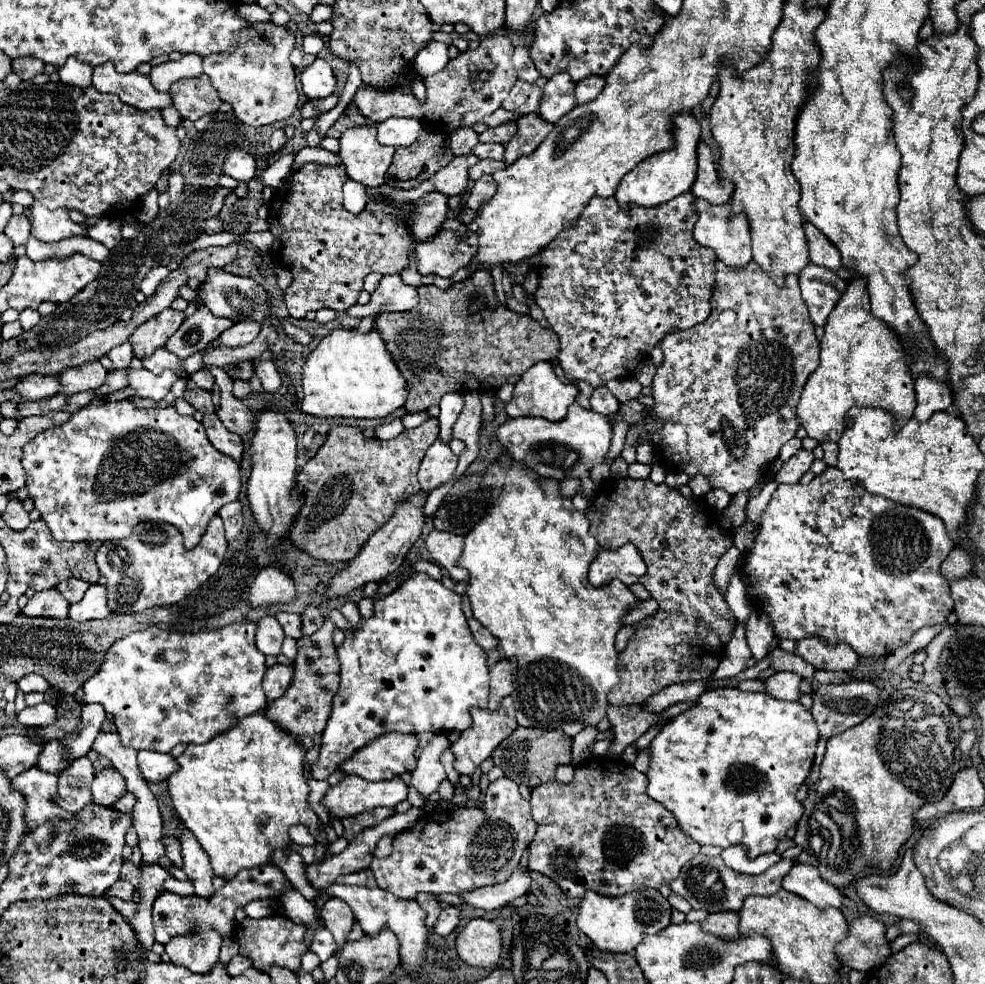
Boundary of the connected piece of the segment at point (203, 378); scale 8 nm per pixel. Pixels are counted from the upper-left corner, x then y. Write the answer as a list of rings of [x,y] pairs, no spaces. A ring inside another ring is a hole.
[[[201,369],[201,371],[197,371],[197,373],[191,373],[191,375],[189,375],[189,379],[191,379],[197,387],[207,389],[207,391],[211,391],[211,389],[213,389],[213,385],[215,385],[215,377],[213,377],[207,369]]]

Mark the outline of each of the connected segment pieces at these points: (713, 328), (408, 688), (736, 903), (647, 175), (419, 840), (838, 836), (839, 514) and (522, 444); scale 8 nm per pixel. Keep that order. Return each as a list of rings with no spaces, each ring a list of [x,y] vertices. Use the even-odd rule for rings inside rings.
[[[717,261],[717,281],[715,281],[715,291],[713,291],[713,297],[711,297],[711,305],[713,305],[713,309],[711,309],[711,315],[707,317],[705,323],[699,323],[699,325],[695,325],[691,329],[685,329],[685,331],[669,333],[661,341],[663,363],[657,367],[657,373],[655,373],[653,385],[651,385],[651,389],[653,389],[651,397],[655,401],[651,413],[661,423],[661,429],[653,431],[649,435],[649,439],[647,439],[647,443],[655,449],[659,465],[665,471],[683,471],[689,477],[703,475],[711,483],[711,487],[721,487],[727,493],[737,495],[741,491],[749,491],[765,475],[767,467],[777,459],[781,445],[795,437],[795,433],[799,429],[799,419],[795,415],[795,407],[799,403],[805,381],[819,367],[821,347],[819,347],[819,341],[815,337],[815,327],[811,325],[811,319],[809,319],[809,313],[807,313],[807,303],[803,301],[803,297],[799,293],[797,275],[789,275],[787,285],[781,289],[781,287],[775,285],[775,281],[755,261],[751,261],[743,269],[731,269],[729,265],[723,265],[723,261]]]
[[[415,573],[411,575],[407,581],[403,581],[393,593],[381,597],[375,601],[373,605],[373,615],[371,617],[361,617],[359,625],[357,627],[347,627],[345,631],[345,641],[341,645],[337,645],[337,655],[339,655],[339,663],[341,663],[341,685],[333,697],[333,713],[331,713],[331,719],[327,721],[327,729],[323,731],[323,745],[321,745],[321,753],[319,753],[319,759],[317,763],[313,765],[311,773],[315,779],[327,779],[331,773],[335,773],[339,769],[339,765],[349,759],[355,751],[359,751],[361,747],[369,745],[371,741],[375,741],[377,737],[385,735],[385,733],[425,733],[425,731],[431,731],[431,733],[447,733],[451,729],[459,729],[459,731],[465,731],[469,729],[471,725],[471,709],[473,707],[479,707],[479,709],[485,709],[487,707],[487,701],[489,701],[489,669],[487,669],[487,655],[485,651],[473,641],[473,635],[471,635],[471,629],[467,625],[467,617],[463,615],[463,609],[461,609],[461,597],[447,589],[441,581],[435,581],[431,579],[427,573]]]
[[[697,855],[693,857],[683,869],[681,875],[671,883],[671,891],[685,897],[693,909],[705,909],[709,913],[719,911],[739,911],[743,907],[745,897],[749,895],[773,895],[781,889],[781,881],[787,875],[787,871],[793,867],[791,859],[781,859],[773,867],[769,867],[761,875],[745,875],[739,871],[733,871],[723,863],[721,857],[707,857]]]
[[[679,115],[673,119],[674,147],[671,151],[655,153],[641,161],[633,171],[629,171],[615,193],[615,199],[621,209],[627,205],[641,205],[641,207],[657,207],[667,203],[669,199],[687,193],[697,177],[697,143],[699,143],[699,123],[691,115]]]
[[[503,777],[493,783],[489,783],[489,789],[485,793],[481,807],[461,807],[461,809],[441,809],[433,811],[421,817],[419,823],[415,823],[411,829],[405,829],[403,833],[395,835],[393,839],[393,851],[387,859],[373,859],[371,871],[377,879],[377,885],[381,889],[391,891],[397,897],[403,899],[415,899],[417,893],[465,893],[473,891],[477,887],[485,885],[497,885],[499,881],[507,881],[511,877],[511,869],[519,865],[523,851],[533,841],[537,823],[531,817],[529,801],[521,797],[519,787],[515,781]]]
[[[919,691],[919,697],[883,699],[875,707],[875,713],[867,717],[867,721],[831,737],[827,741],[827,751],[821,763],[819,781],[809,787],[809,795],[803,801],[805,813],[797,825],[795,835],[795,843],[803,847],[803,853],[797,861],[817,867],[821,877],[831,881],[835,887],[851,885],[855,877],[859,877],[869,865],[891,869],[897,859],[897,851],[913,835],[915,811],[925,803],[939,801],[951,787],[953,777],[961,767],[961,733],[959,717],[941,701],[941,697],[933,691]],[[899,705],[911,707],[909,711],[901,711]]]
[[[827,467],[809,485],[777,487],[763,511],[763,525],[753,547],[745,553],[741,577],[747,595],[771,619],[779,639],[819,637],[829,647],[847,643],[861,657],[887,657],[907,645],[921,627],[947,621],[953,601],[949,581],[941,575],[941,563],[953,547],[939,517],[871,495],[861,483],[847,481],[837,467]]]
[[[573,403],[563,421],[551,423],[539,417],[519,417],[507,419],[497,427],[495,437],[507,449],[507,453],[523,463],[527,469],[535,471],[541,477],[551,479],[581,479],[581,487],[573,497],[573,507],[577,511],[585,511],[595,495],[595,483],[589,479],[589,471],[593,465],[605,459],[611,445],[611,421],[595,411],[587,411],[581,405]]]

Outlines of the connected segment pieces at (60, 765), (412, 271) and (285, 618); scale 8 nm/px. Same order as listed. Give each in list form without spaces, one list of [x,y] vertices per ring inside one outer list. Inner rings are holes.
[[[51,739],[47,741],[47,745],[43,747],[43,753],[39,755],[39,763],[37,767],[43,769],[45,773],[63,773],[63,769],[67,769],[67,765],[71,765],[71,761],[67,759],[67,747],[61,743],[61,739]]]
[[[409,261],[409,265],[403,269],[401,277],[403,277],[403,281],[405,281],[407,285],[415,285],[415,287],[421,287],[421,285],[429,285],[429,283],[433,283],[433,275],[421,275],[419,269],[415,269],[415,265],[413,265],[411,261]]]
[[[279,611],[279,613],[275,613],[275,617],[277,617],[277,621],[281,623],[281,627],[283,627],[283,631],[285,631],[287,637],[293,637],[293,639],[303,637],[303,635],[301,635],[301,617],[299,617],[299,615]]]

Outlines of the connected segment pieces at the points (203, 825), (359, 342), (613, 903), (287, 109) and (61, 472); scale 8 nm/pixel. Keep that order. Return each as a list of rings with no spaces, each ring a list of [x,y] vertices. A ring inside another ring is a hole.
[[[263,709],[261,713],[243,717],[231,731],[213,737],[209,743],[189,745],[187,751],[181,757],[177,757],[181,769],[171,773],[167,779],[173,807],[181,817],[183,825],[195,833],[197,841],[209,853],[213,873],[217,877],[231,881],[241,869],[269,865],[273,851],[291,849],[293,841],[289,837],[289,827],[299,823],[305,825],[317,841],[315,863],[325,859],[329,839],[327,833],[321,829],[323,823],[319,821],[319,817],[315,815],[315,811],[307,801],[309,785],[303,769],[303,759],[305,759],[303,745],[299,745],[295,737],[287,735],[273,721],[269,721],[263,715]]]
[[[335,329],[331,335],[323,337],[317,349],[309,355],[303,367],[303,401],[301,409],[317,417],[365,417],[377,419],[387,417],[407,401],[407,381],[399,373],[387,345],[381,339],[379,331],[371,329],[369,333],[357,333],[355,329]]]
[[[643,889],[621,895],[621,897],[603,897],[599,893],[587,891],[581,901],[577,927],[593,941],[593,945],[601,951],[609,953],[629,953],[633,951],[643,935],[659,933],[661,929],[671,925],[671,905],[669,901],[655,889]]]
[[[253,23],[239,35],[237,51],[215,53],[203,59],[203,73],[209,75],[213,87],[219,91],[221,99],[233,105],[235,117],[241,123],[261,127],[267,123],[281,121],[297,109],[297,75],[289,61],[295,49],[295,33],[287,25]]]
[[[115,401],[115,403],[103,403],[103,405],[87,405],[81,411],[73,413],[73,417],[49,431],[39,433],[25,449],[23,449],[23,469],[27,471],[27,489],[29,489],[29,497],[33,497],[35,501],[35,509],[39,509],[41,519],[47,521],[53,537],[57,541],[115,541],[115,539],[123,539],[131,533],[133,525],[141,523],[141,521],[155,521],[155,523],[171,523],[175,525],[183,537],[185,537],[185,547],[193,547],[201,535],[207,529],[207,523],[211,521],[213,515],[217,515],[217,511],[231,501],[239,499],[239,491],[241,491],[241,475],[239,475],[239,465],[227,457],[225,453],[219,453],[205,435],[205,429],[201,425],[201,421],[193,419],[193,417],[185,417],[179,415],[175,407],[165,407],[165,409],[137,409],[131,401]]]

